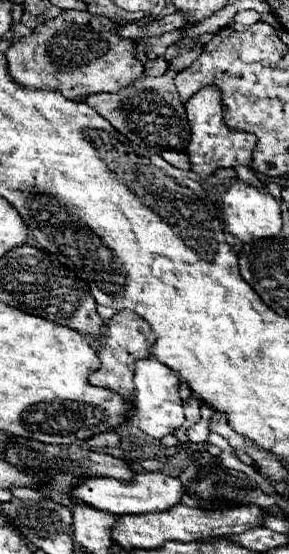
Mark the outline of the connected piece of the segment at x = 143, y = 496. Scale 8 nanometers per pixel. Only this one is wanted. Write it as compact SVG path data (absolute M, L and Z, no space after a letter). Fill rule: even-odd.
M142 472L130 482L120 482L114 478L90 478L90 482L80 482L80 486L72 490L72 496L74 502L82 502L112 514L146 514L168 510L178 504L182 498L182 484L178 478L166 476L162 472Z

